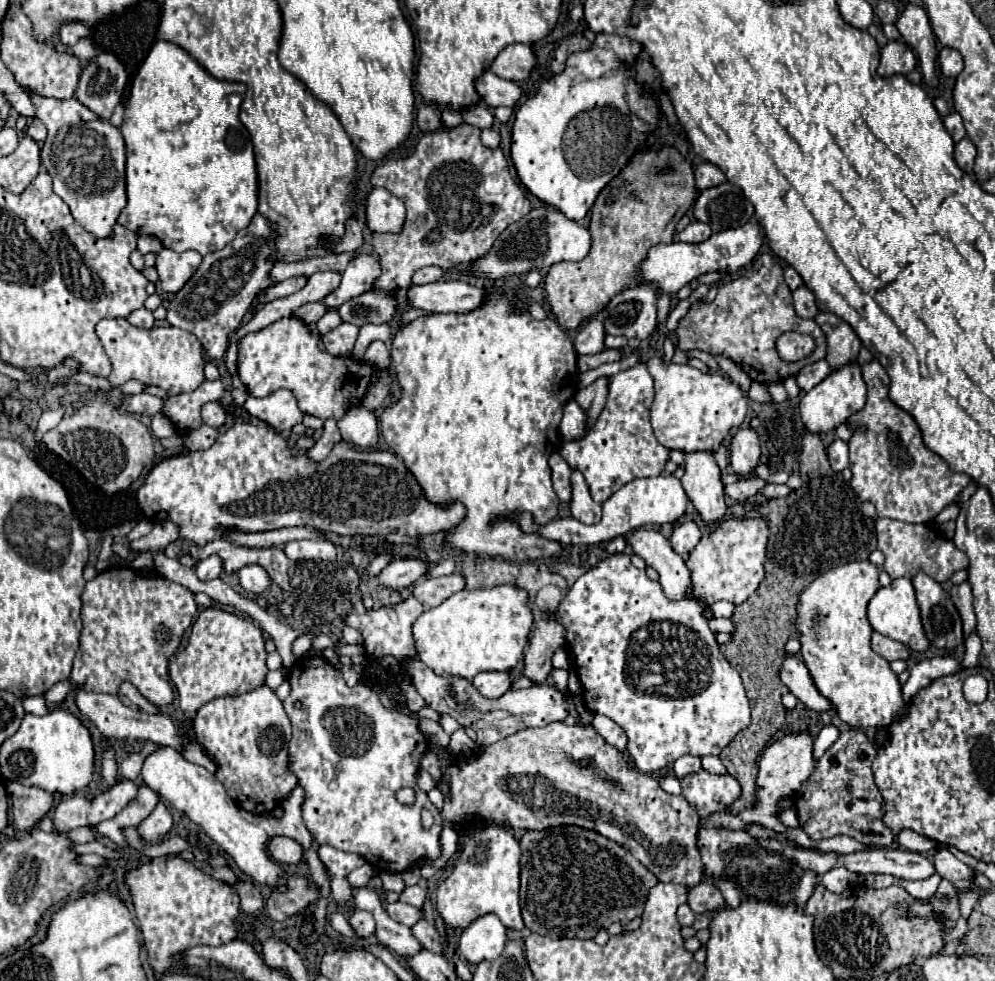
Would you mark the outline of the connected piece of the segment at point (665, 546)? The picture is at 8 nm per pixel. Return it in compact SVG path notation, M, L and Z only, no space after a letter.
M637 529L625 535L625 541L635 555L645 559L645 563L659 573L659 583L667 599L683 599L689 595L689 571L661 533Z

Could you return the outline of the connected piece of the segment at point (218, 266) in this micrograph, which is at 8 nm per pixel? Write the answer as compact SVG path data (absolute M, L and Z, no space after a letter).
M255 213L251 223L237 233L237 237L223 249L203 257L203 263L185 283L185 287L175 293L169 309L167 321L173 327L191 331L207 351L211 359L221 359L229 345L229 335L241 325L245 313L249 311L255 297L273 285L271 269L275 267L275 239L277 229L261 213Z

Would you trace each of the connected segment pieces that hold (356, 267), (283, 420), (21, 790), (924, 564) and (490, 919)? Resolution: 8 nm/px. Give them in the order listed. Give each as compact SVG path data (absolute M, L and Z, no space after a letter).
M359 253L343 271L343 281L339 285L337 291L333 291L331 295L327 295L323 299L325 305L329 307L337 307L341 303L345 303L347 299L353 299L365 291L371 289L371 283L379 277L379 261L373 255L365 255Z
M277 389L267 397L253 397L249 395L243 405L253 417L269 423L277 431L291 429L293 425L301 423L303 413L297 407L297 399L289 389Z
M21 783L7 785L7 793L13 809L13 825L19 831L31 829L53 805L53 795L39 787L27 787Z
M877 519L875 521L875 531L877 531L877 549L883 551L885 563L883 569L889 573L891 579L911 579L917 571L925 571L931 575L935 581L943 583L947 581L953 571L957 569L967 569L969 559L959 551L953 541L945 539L933 525L927 523L901 523L895 519Z
M481 915L469 927L463 929L459 939L459 951L469 963L497 959L507 941L505 931L507 929L497 915Z

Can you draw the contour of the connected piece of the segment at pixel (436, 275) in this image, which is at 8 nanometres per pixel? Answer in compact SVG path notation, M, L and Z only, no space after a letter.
M423 267L419 271L415 271L413 275L413 283L415 285L423 285L423 283L435 283L443 277L443 269L441 267Z

